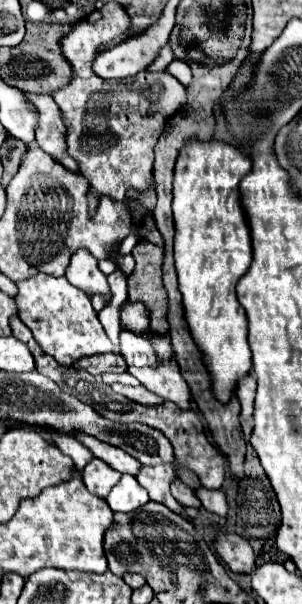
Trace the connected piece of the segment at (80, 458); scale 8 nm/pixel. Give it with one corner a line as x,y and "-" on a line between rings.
48,430
48,436
52,438
52,442
56,442
56,446
60,446
60,450
64,450
64,454
68,454
74,460
76,470
82,476
82,468
92,460
90,450
86,450
84,444
76,438
68,438
66,434
54,434
54,430

